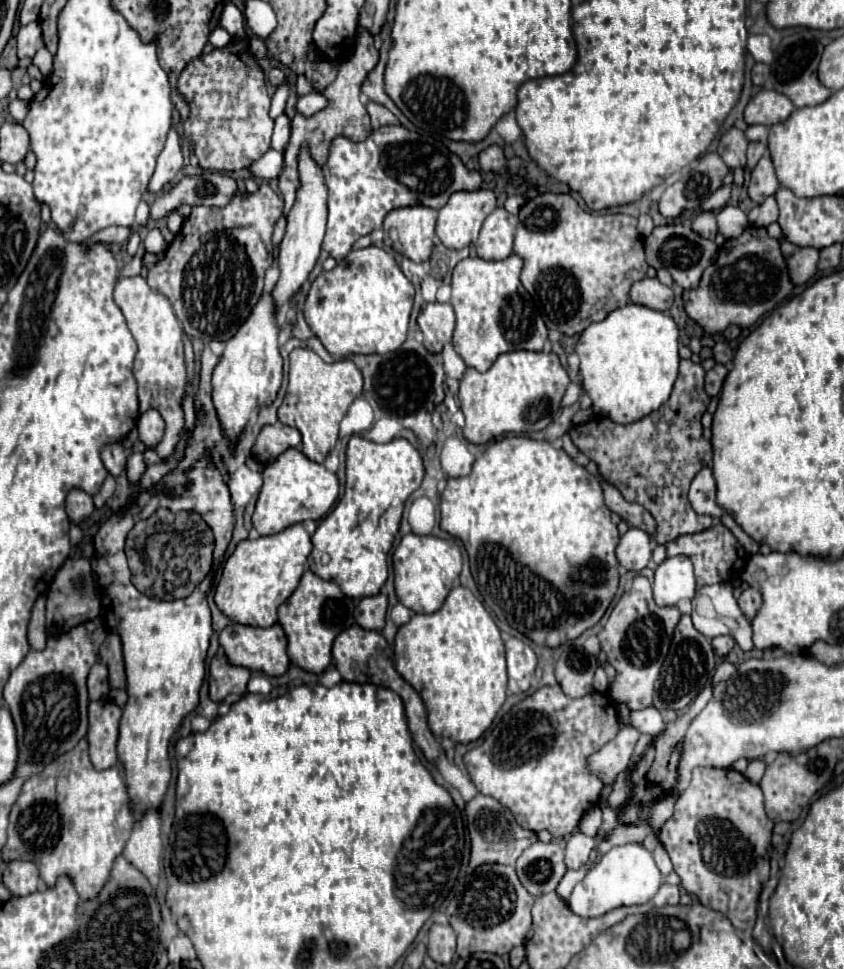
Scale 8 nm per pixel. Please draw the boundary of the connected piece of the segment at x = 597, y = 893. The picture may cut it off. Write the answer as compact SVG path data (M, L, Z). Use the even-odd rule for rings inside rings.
M637 844L613 846L595 866L589 868L585 878L573 888L567 904L577 916L595 918L621 906L645 904L655 896L659 886L661 886L661 872L657 870L649 850Z

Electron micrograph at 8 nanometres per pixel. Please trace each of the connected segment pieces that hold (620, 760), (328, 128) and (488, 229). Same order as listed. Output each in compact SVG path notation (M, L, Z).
M623 726L619 734L611 742L607 742L605 748L601 748L601 752L589 756L589 768L597 772L605 784L609 784L617 778L617 774L629 768L629 760L639 736L641 732L637 728Z
M359 28L357 48L355 48L353 56L339 68L339 74L337 74L335 82L331 82L323 90L325 96L329 96L329 108L317 112L317 116L311 116L311 118L303 118L301 114L297 114L291 120L291 138L289 138L289 144L287 144L285 152L283 152L285 166L283 166L283 172L279 176L279 190L281 190L283 200L285 200L283 216L287 216L289 210L293 208L293 204L297 200L297 190L301 188L301 180L299 180L299 154L301 154L303 146L309 148L309 154L317 162L317 166L323 166L325 160L327 160L329 144L331 144L331 140L335 136L347 136L351 140L363 140L371 132L369 114L367 114L365 106L361 104L359 94L361 94L361 86L363 86L367 74L377 66L377 60L379 60L379 52L373 46L373 38L369 36L369 32L365 32L365 28Z
M495 208L483 222L477 238L477 256L483 260L503 260L513 252L517 218L503 208Z

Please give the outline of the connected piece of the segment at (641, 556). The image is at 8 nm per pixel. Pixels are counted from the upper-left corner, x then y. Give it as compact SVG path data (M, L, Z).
M629 528L627 534L621 536L621 542L617 546L617 558L619 564L627 570L643 570L651 560L651 538L647 532L639 528Z

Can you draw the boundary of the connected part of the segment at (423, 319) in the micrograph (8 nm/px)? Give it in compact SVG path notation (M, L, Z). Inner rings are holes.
M433 302L427 304L425 310L419 314L417 324L423 332L423 346L431 354L439 354L445 344L451 342L455 330L455 312L451 304Z

